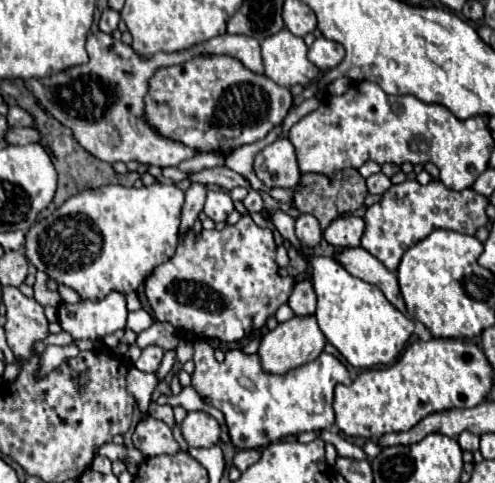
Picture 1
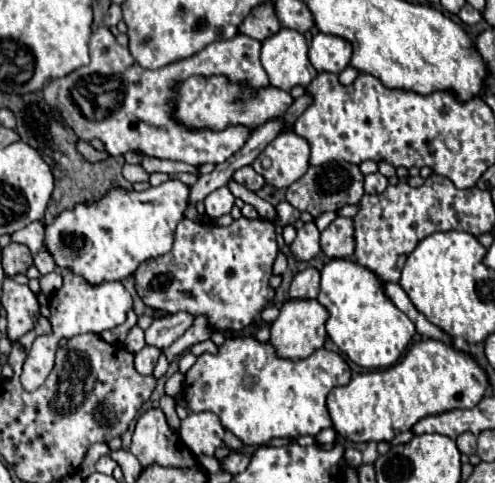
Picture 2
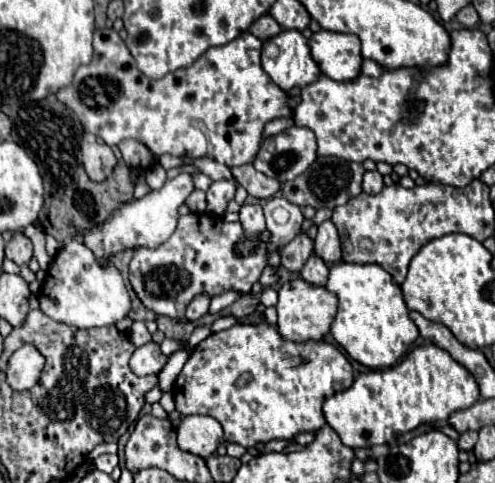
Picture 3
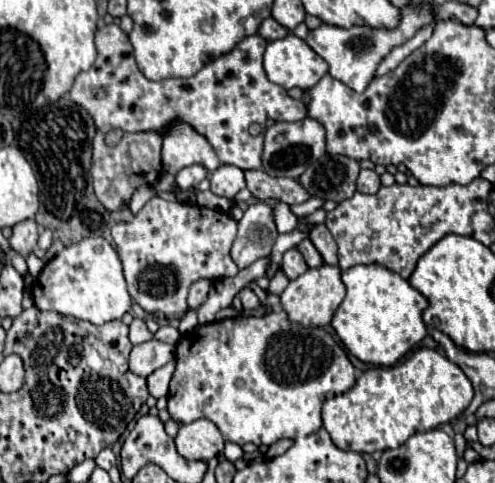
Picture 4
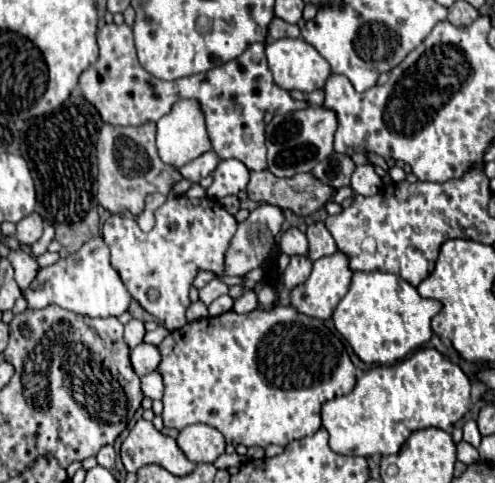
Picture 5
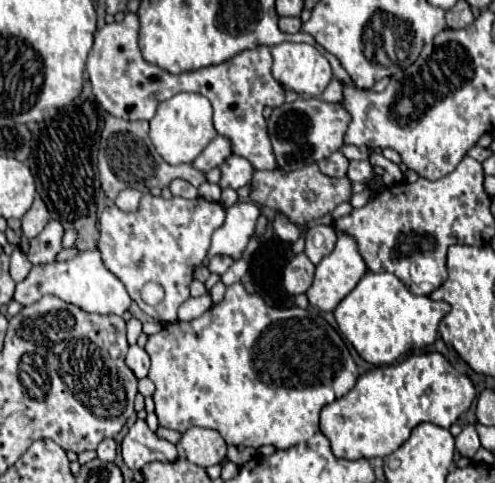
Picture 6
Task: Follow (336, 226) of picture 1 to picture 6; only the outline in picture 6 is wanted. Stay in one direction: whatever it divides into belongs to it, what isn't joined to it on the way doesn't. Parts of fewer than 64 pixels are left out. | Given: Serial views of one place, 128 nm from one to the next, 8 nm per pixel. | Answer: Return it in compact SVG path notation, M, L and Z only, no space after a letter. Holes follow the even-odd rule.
M314 224L306 230L306 250L304 254L312 264L318 264L324 256L328 256L336 246L336 232L332 226Z

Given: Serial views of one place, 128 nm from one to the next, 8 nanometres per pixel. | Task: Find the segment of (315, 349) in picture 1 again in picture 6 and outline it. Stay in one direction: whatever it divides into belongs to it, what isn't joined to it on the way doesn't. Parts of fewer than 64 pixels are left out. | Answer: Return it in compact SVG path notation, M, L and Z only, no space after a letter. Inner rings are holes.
M338 232L338 242L336 242L336 248L332 250L332 254L328 254L318 266L316 266L316 272L314 272L314 282L312 286L308 288L306 296L308 296L308 302L312 308L320 310L320 312L332 312L336 308L336 304L340 304L340 300L358 284L360 276L366 274L366 264L356 248L356 242L346 236L346 234L340 234Z

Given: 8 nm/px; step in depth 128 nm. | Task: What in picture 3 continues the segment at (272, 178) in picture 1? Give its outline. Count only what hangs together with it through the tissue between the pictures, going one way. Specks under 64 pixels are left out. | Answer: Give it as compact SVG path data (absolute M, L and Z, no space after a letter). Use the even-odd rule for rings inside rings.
M292 126L262 142L254 168L282 184L300 176L316 160L316 138L308 128Z

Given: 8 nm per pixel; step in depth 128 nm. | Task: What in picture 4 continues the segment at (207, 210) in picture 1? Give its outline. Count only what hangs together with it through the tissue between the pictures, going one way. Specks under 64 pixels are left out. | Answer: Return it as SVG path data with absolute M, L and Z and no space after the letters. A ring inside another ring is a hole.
M220 166L216 172L210 174L210 182L212 182L212 192L224 198L234 198L238 194L238 190L242 190L246 186L244 182L244 172L236 166Z

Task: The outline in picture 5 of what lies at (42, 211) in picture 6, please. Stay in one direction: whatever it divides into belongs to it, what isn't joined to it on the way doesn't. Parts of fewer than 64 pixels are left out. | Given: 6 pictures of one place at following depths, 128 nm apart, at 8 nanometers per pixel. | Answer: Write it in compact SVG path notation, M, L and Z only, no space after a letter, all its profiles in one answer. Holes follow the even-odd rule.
M32 212L32 216L26 216L16 224L16 240L20 244L32 246L40 236L42 236L42 218L36 212Z

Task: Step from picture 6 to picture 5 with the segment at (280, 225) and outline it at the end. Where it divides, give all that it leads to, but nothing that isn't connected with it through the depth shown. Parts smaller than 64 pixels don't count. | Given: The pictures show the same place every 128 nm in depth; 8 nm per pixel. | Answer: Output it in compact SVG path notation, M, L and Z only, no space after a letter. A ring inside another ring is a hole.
M290 228L280 238L280 250L288 256L308 256L308 240L306 234L298 228Z

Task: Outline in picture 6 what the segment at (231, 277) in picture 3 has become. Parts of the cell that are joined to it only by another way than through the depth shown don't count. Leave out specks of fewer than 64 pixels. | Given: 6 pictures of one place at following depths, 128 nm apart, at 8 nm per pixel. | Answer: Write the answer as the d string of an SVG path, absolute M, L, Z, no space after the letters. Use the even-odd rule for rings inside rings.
M144 194L136 212L122 212L114 204L108 206L100 216L100 240L98 250L102 252L104 266L120 278L130 298L154 320L176 322L178 308L190 298L192 272L208 254L212 232L224 224L224 206L220 202L208 202L204 198L156 198ZM146 282L158 282L166 296L160 304L148 306L140 298L140 290Z

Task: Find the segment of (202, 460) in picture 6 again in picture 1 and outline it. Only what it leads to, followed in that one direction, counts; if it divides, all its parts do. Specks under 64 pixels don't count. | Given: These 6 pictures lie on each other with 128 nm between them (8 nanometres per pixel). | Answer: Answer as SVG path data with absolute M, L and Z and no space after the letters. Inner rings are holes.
M188 412L182 420L182 436L188 446L210 448L220 440L220 424L206 412Z

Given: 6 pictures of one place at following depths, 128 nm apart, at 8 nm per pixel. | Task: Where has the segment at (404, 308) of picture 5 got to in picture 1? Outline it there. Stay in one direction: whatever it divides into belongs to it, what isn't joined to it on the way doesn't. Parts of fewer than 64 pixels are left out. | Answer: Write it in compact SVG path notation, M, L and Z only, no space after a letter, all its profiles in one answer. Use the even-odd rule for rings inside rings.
M308 256L312 266L314 292L318 296L316 320L326 340L356 368L372 368L392 364L404 350L414 322L392 306L374 284L350 276L336 260L324 256Z

